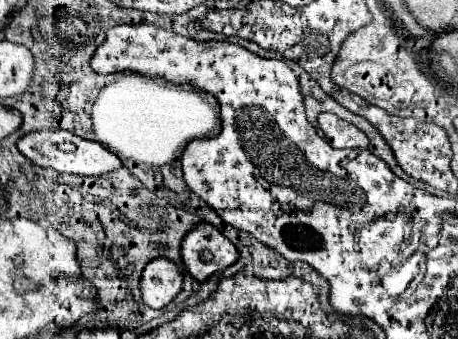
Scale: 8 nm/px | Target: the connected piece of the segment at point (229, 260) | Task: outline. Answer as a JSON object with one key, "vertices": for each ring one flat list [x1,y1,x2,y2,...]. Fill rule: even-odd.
{"vertices":[[202,223,182,241,182,259,194,279,206,281,210,275,234,265,238,261,238,249,220,229,210,223],[204,251,212,253,210,261,202,261]]}

